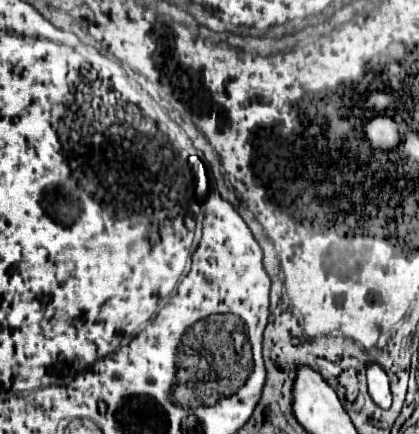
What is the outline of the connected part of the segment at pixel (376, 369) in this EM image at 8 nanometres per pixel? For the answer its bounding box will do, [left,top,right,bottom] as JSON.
[368,363,392,409]

